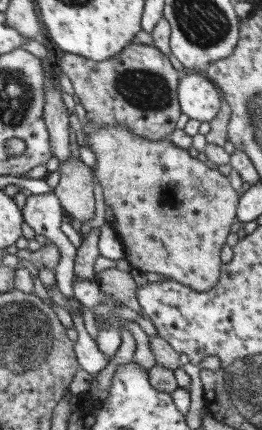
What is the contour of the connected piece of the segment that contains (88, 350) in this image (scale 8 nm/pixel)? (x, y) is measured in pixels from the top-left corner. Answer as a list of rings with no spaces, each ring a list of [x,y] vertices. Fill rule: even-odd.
[[[78,308],[75,311],[70,310],[69,314],[73,318],[73,328],[79,333],[77,342],[74,343],[74,351],[79,366],[95,376],[107,366],[113,356],[109,358],[103,352],[99,351],[97,343],[91,339],[84,326],[84,319]]]

